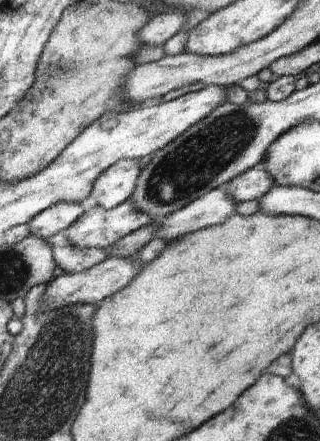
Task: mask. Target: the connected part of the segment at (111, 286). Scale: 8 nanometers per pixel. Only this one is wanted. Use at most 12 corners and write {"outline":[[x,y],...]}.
{"outline":[[106,258],[83,272],[60,272],[43,295],[51,312],[99,304],[127,288],[143,264]]}

